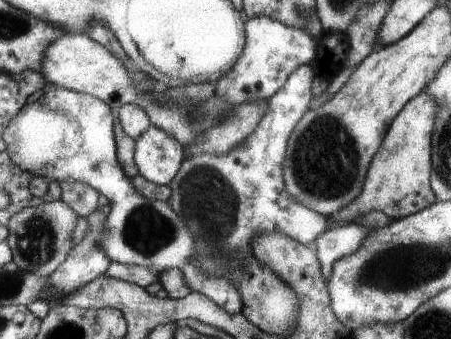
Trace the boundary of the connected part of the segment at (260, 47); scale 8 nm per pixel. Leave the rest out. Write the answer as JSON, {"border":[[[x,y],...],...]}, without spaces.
{"border":[[[255,16],[246,23],[246,45],[232,70],[215,84],[215,94],[238,106],[250,100],[271,99],[284,87],[293,71],[316,59],[318,41],[307,31],[292,28],[271,16]]]}

